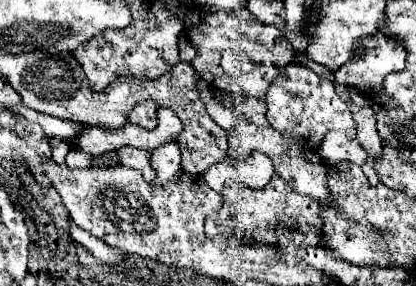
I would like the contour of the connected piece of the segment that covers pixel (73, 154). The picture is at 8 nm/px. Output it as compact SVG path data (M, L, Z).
M70 149L66 155L66 165L68 167L88 167L88 165L94 165L94 161L92 161L92 155L80 153L78 149Z

